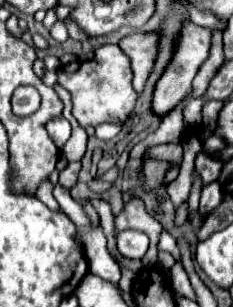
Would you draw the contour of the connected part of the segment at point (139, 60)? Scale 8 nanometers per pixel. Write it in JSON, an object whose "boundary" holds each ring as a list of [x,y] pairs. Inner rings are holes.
{"boundary":[[[148,32],[148,34],[130,34],[126,38],[122,38],[118,42],[120,50],[124,50],[124,54],[130,58],[132,64],[132,86],[136,92],[142,92],[144,82],[154,66],[154,56],[156,56],[156,42],[158,42],[158,34],[156,32]]]}

